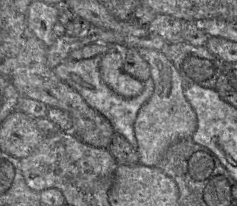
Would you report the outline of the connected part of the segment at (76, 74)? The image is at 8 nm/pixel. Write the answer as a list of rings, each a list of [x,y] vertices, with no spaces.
[[[102,55],[83,60],[66,59],[55,69],[55,74],[63,82],[75,89],[97,112],[105,116],[112,124],[115,132],[124,136],[137,151],[138,141],[135,136],[134,124],[140,108],[150,99],[154,92],[154,83],[151,78],[144,81],[144,89],[141,94],[133,98],[125,98],[115,93],[102,79],[100,62]]]

